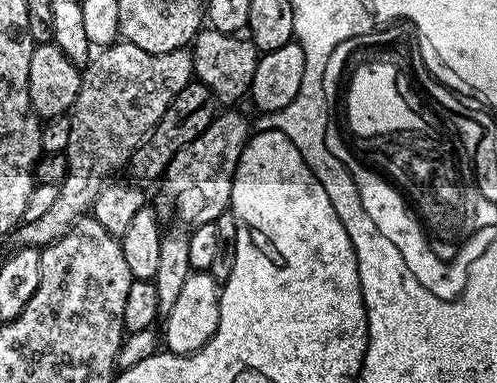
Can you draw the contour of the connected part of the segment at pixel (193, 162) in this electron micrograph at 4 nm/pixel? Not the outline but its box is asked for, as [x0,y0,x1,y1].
[164,112,252,226]

